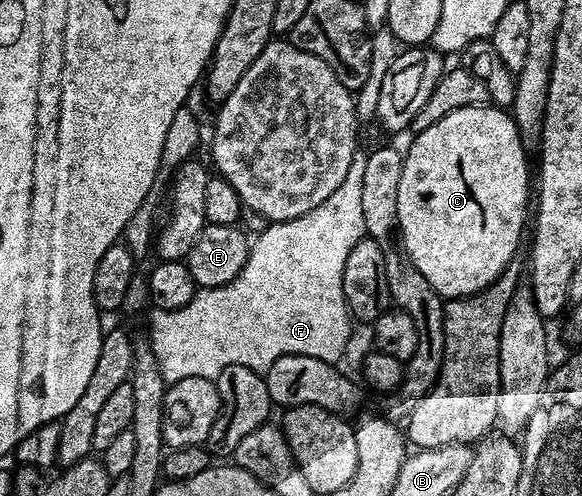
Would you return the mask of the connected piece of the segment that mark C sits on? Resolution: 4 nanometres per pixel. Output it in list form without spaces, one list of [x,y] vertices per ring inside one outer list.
[[[483,106],[481,108],[461,108],[452,110],[452,114],[447,114],[440,118],[440,122],[432,122],[428,130],[417,133],[413,137],[414,141],[410,144],[410,149],[405,149],[402,161],[404,170],[400,174],[400,186],[398,187],[398,201],[396,210],[398,211],[398,231],[402,241],[403,249],[410,260],[428,278],[428,282],[443,298],[453,298],[456,296],[471,296],[480,290],[484,290],[508,266],[510,260],[519,255],[518,243],[522,240],[522,227],[527,227],[528,212],[526,216],[526,203],[532,200],[532,164],[526,161],[528,149],[522,144],[521,135],[517,130],[517,122],[509,111],[497,106]]]

